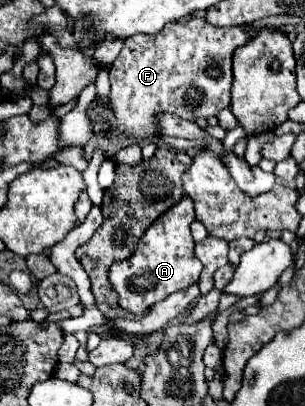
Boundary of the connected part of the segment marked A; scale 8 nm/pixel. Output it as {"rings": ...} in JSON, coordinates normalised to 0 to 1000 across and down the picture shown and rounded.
{"rings":[[[607,480],[580,505],[528,525],[528,534],[502,544],[502,554],[489,554],[489,564],[456,589],[449,613],[436,618],[423,638],[370,648],[357,658],[357,697],[390,727],[397,761],[423,771],[469,771],[502,746],[554,732],[574,717],[613,712],[620,702],[652,692],[666,653],[639,633],[639,618],[633,618],[639,594],[620,569],[620,554],[633,539],[639,539],[633,495],[626,485]]]}

